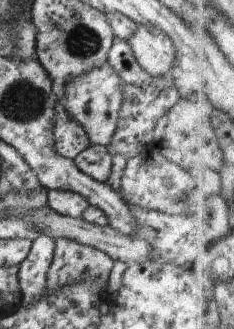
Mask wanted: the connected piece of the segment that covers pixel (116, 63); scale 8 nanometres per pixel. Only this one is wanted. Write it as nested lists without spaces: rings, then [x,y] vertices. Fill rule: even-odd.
[[[115,39],[109,52],[107,61],[111,64],[111,68],[119,74],[121,82],[123,82],[123,91],[125,95],[125,103],[121,106],[119,112],[119,122],[117,130],[111,138],[111,142],[106,146],[111,157],[114,154],[123,154],[128,160],[137,154],[142,154],[153,143],[153,130],[159,118],[162,118],[179,102],[181,92],[175,88],[175,82],[172,74],[164,77],[150,76],[135,60],[131,46],[126,41]]]

